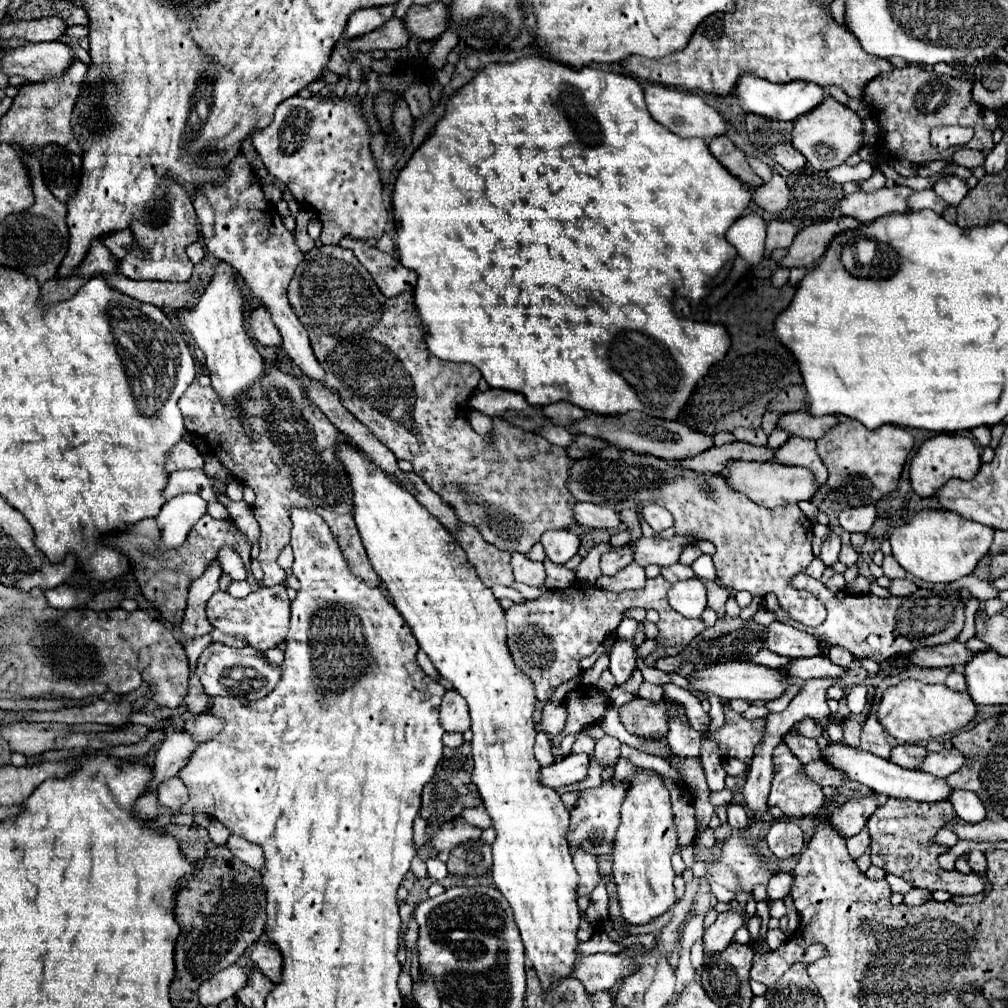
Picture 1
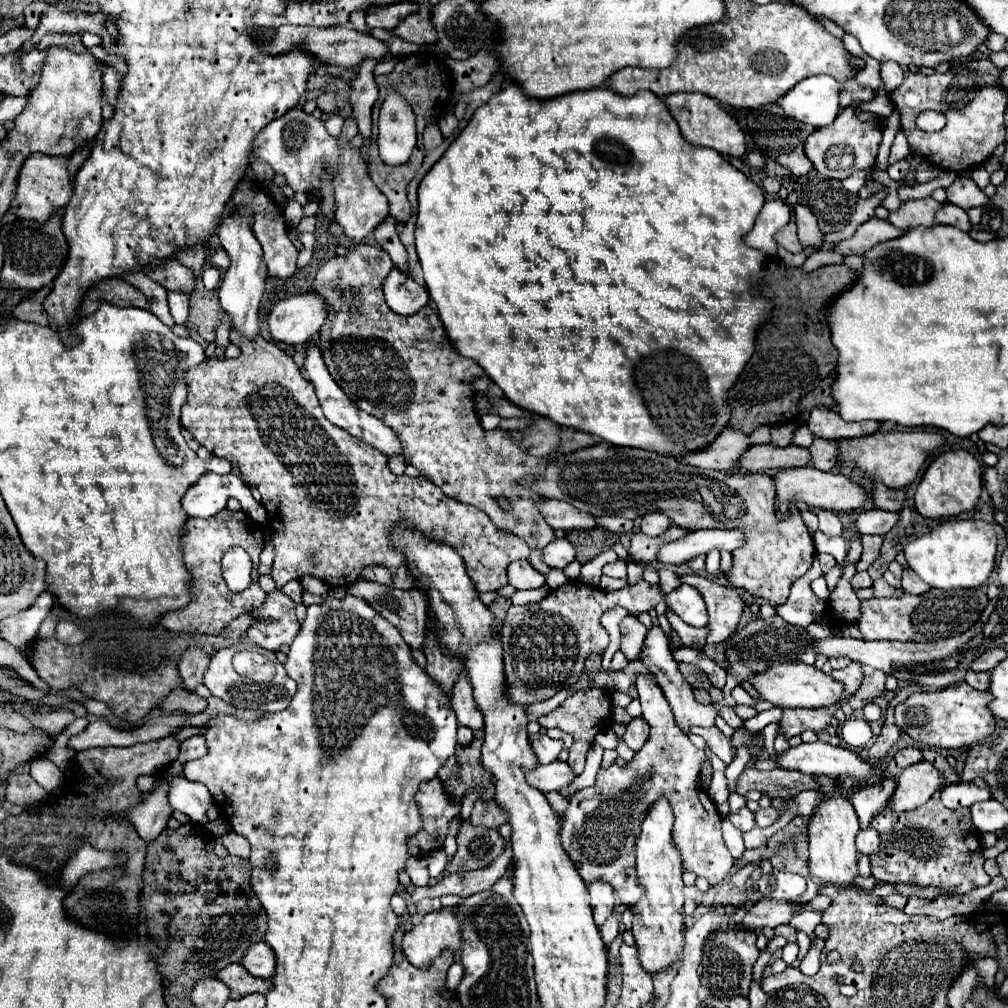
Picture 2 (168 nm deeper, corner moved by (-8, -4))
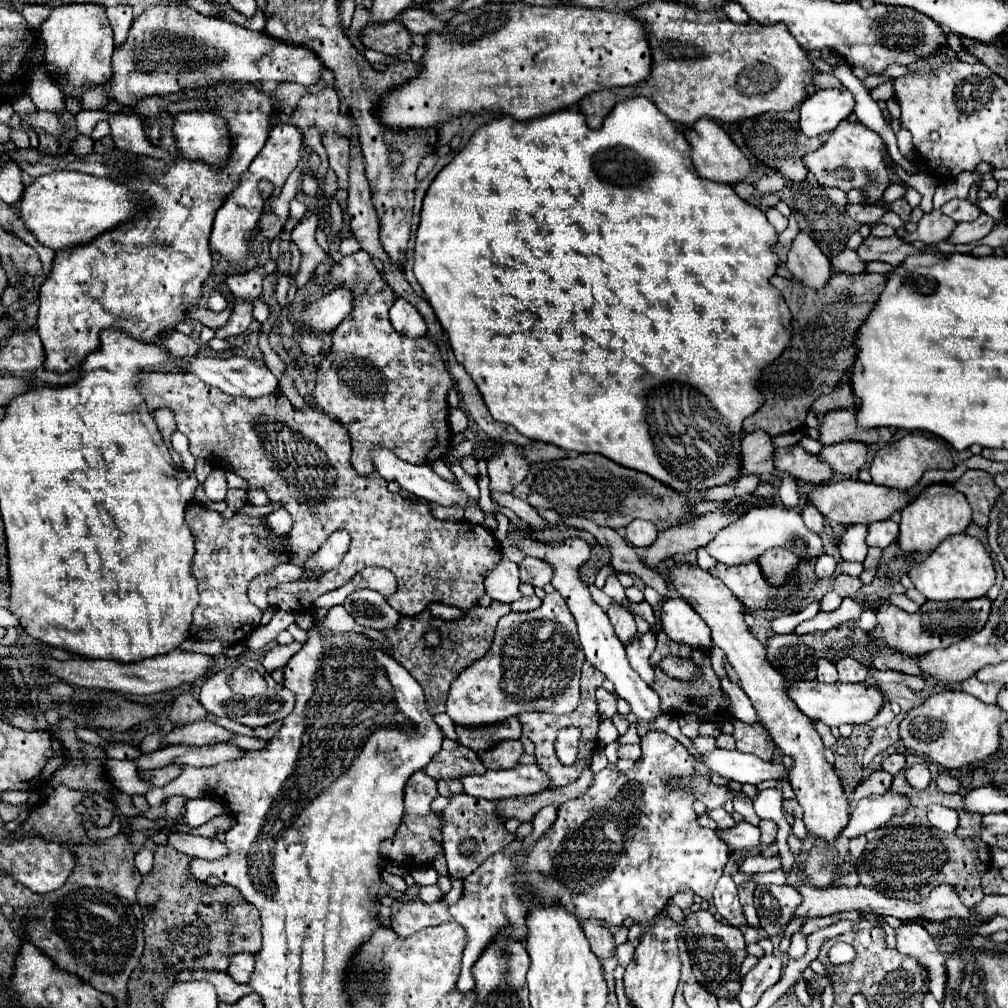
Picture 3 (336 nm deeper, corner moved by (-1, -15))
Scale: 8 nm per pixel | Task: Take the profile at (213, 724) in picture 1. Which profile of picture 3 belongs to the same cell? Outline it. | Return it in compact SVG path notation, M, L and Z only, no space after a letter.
M169 765L169 767L163 767L163 769L151 769L151 771L145 771L141 773L139 777L143 777L145 781L151 781L153 785L157 787L163 787L167 783L171 783L179 773L181 773L181 765Z

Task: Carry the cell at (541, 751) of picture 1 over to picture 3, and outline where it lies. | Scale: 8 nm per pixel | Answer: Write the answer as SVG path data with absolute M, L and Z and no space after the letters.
M501 741L495 749L485 751L479 757L487 769L513 769L519 765L523 753L521 741Z

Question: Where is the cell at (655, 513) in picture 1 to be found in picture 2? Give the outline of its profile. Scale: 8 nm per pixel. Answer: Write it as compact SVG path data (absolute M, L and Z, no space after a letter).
M650 512L642 518L642 524L640 524L640 530L646 534L646 536L660 536L662 532L668 530L668 516L660 514L660 512Z

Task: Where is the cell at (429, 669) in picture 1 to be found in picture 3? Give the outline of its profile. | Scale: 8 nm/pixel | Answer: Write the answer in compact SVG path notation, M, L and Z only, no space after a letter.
M371 589L351 593L345 599L343 607L361 627L371 627L377 631L393 629L401 619L397 611L393 611L393 607L387 603L387 599Z

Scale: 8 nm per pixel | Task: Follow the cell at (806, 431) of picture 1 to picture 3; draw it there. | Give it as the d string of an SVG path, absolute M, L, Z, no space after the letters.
M835 409L825 413L821 425L819 425L819 441L823 445L837 445L837 443L849 443L859 441L865 445L875 443L889 443L893 437L891 429L859 429L855 423L855 409Z

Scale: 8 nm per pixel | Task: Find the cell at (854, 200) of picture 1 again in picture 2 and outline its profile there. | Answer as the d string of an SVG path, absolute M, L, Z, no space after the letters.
M922 198L922 200L908 200L904 202L896 212L888 216L888 222L896 228L910 230L916 226L934 226L936 224L936 212L942 208L942 202L936 202L934 198Z

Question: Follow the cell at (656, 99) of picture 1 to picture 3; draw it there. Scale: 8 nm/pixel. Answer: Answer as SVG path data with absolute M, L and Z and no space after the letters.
M701 117L697 123L693 123L691 127L683 129L683 135L691 147L691 161L695 163L695 169L701 177L717 181L717 183L727 183L727 185L735 185L739 181L743 181L749 173L751 173L751 164L749 159L741 153L741 149L733 143L733 139L713 121L707 117Z

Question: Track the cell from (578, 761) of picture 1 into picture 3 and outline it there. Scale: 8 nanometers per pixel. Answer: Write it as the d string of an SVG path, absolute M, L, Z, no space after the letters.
M519 765L515 769L487 771L485 775L469 775L461 779L465 793L473 797L495 799L517 799L535 795L549 789L549 775L537 765Z

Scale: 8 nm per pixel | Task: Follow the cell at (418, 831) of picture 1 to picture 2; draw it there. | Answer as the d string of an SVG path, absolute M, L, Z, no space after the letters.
M438 778L426 780L416 792L422 814L422 828L408 838L408 852L416 858L440 850L448 832L448 822L460 814L460 804L450 800Z

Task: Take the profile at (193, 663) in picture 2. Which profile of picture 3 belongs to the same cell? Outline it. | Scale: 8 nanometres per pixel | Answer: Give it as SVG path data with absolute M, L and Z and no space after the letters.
M187 691L183 695L179 695L171 707L171 721L175 725L183 725L183 723L193 723L205 717L205 709L201 707L201 703Z

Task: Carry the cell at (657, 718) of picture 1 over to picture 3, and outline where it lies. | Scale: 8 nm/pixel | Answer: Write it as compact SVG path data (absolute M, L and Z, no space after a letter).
M621 745L619 747L619 757L621 759L639 759L641 757L641 745Z

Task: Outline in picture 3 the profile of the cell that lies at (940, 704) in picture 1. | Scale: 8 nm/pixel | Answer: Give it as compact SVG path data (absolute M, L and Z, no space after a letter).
M943 691L927 697L921 705L913 707L899 725L899 735L907 749L913 749L919 755L927 755L931 761L947 769L959 769L977 761L983 761L997 753L999 749L999 725L1007 721L1007 713L997 705L987 705L963 691Z

